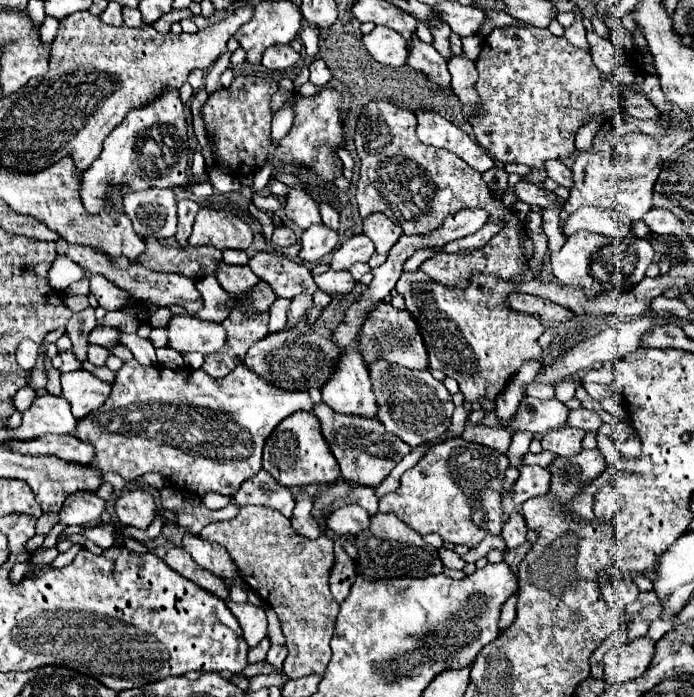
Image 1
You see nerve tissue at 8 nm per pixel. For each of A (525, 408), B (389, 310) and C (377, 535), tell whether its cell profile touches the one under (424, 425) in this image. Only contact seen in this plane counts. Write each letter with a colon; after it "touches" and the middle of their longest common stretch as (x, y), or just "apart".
A: apart
B: touches (398, 365)
C: apart

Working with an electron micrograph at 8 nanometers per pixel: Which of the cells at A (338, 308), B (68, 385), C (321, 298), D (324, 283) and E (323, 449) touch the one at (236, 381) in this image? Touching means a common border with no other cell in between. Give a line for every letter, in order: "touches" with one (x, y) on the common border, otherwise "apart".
A: touches (270, 383)
B: touches (99, 405)
C: apart
D: apart
E: touches (277, 426)

